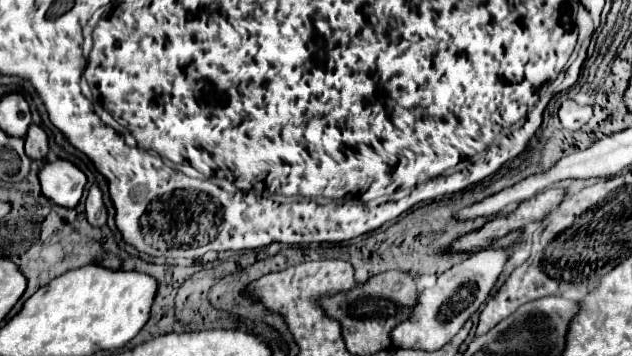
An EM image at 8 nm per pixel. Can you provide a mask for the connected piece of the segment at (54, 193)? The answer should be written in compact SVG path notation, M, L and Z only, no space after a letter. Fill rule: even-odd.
M67 159L49 161L39 171L41 191L47 199L61 207L75 207L83 195L83 187L87 183L85 173Z

